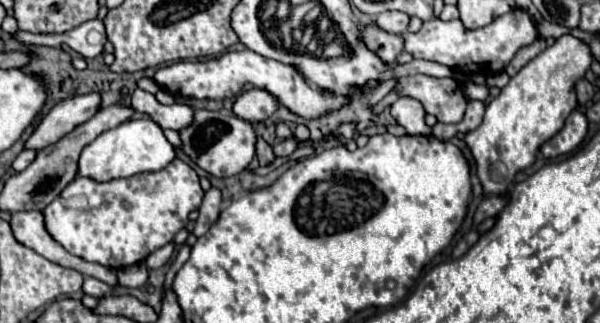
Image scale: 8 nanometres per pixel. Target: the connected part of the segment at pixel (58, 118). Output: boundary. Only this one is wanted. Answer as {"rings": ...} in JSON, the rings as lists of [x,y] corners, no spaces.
{"rings":[[[78,95],[60,101],[52,111],[40,121],[40,125],[34,129],[34,133],[28,137],[24,149],[40,151],[56,141],[60,141],[64,135],[72,133],[78,125],[88,121],[100,105],[100,95]]]}

